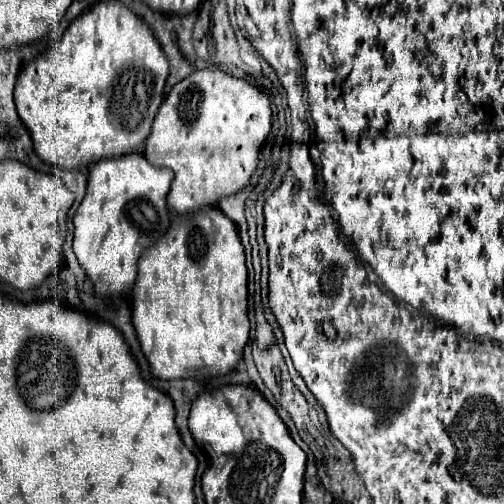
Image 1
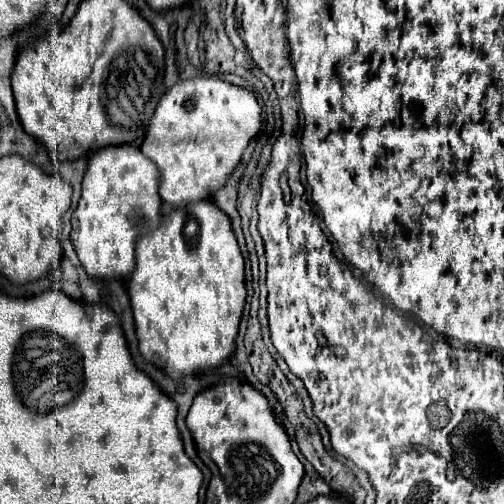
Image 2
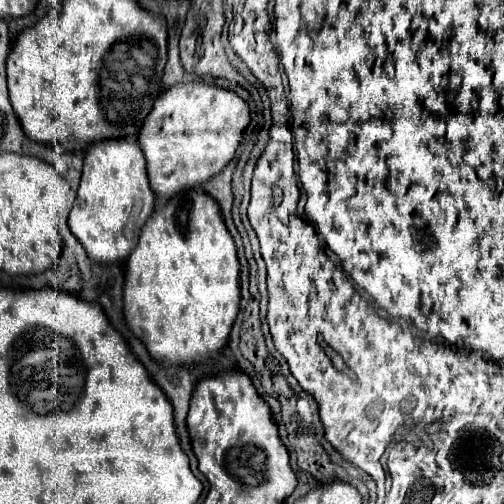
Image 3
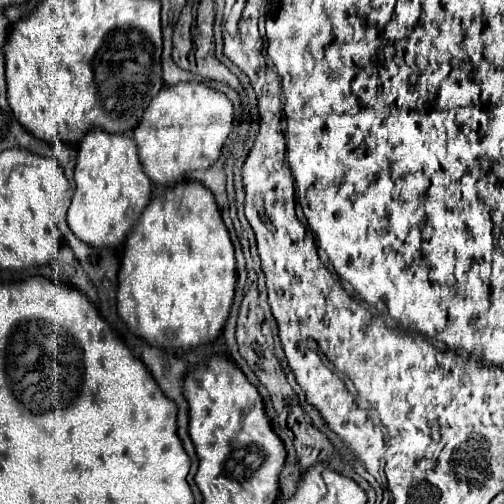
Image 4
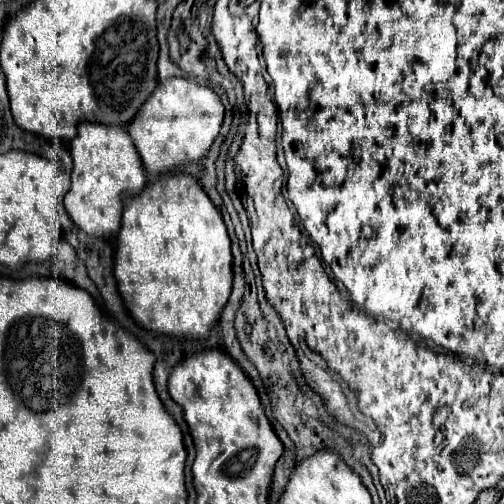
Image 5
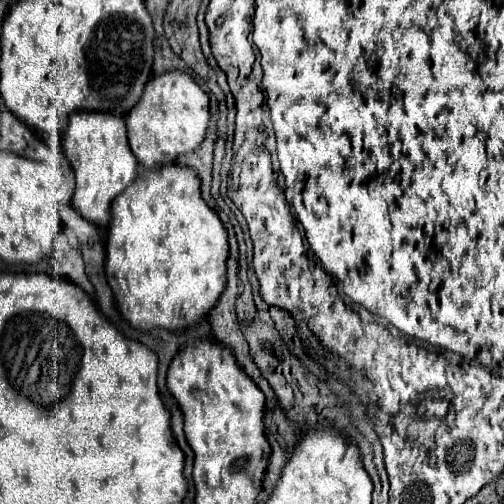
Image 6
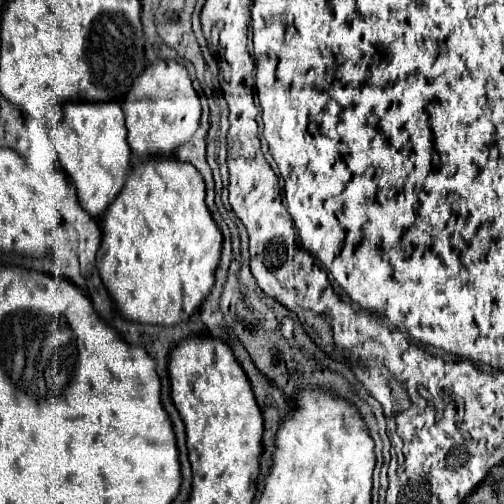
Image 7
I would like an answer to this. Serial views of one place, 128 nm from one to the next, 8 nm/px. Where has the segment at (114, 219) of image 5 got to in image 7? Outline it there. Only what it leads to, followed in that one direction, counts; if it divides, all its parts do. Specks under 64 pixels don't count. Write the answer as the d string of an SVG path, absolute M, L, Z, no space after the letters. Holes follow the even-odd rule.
M64 102L62 120L50 130L56 158L62 170L72 178L80 206L100 218L108 204L124 186L124 176L130 168L130 148L126 142L124 112L118 102Z

